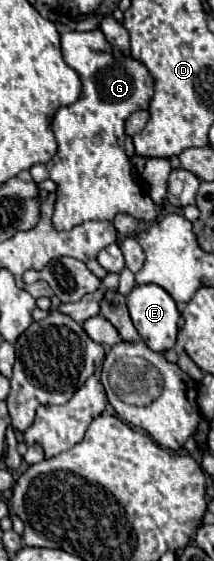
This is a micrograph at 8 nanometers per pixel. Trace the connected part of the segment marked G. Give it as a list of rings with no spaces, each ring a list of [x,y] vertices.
[[[100,30],[64,32],[62,34],[62,56],[64,56],[64,62],[72,70],[76,70],[76,74],[80,76],[82,94],[74,104],[58,108],[54,114],[54,120],[52,120],[52,132],[54,132],[58,150],[56,150],[56,156],[46,164],[46,168],[48,168],[50,180],[54,180],[58,184],[58,190],[56,190],[58,200],[56,200],[54,218],[52,218],[56,230],[70,230],[88,220],[112,220],[118,212],[132,214],[144,222],[154,220],[158,214],[162,214],[162,208],[150,200],[144,184],[138,182],[130,174],[132,164],[124,152],[126,118],[136,110],[148,108],[150,98],[154,94],[154,80],[150,78],[148,70],[138,60],[134,60],[132,56],[122,56],[122,54],[114,52]]]

